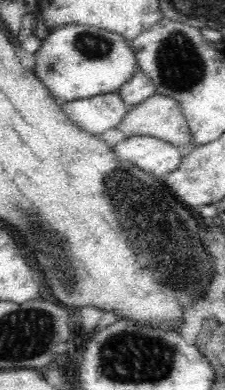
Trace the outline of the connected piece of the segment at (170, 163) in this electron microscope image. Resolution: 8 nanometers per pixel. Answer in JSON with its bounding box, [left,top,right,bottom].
[113,136,182,178]

